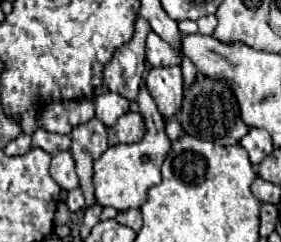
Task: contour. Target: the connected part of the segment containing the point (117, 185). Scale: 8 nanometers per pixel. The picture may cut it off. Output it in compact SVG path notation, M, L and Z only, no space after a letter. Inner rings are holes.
M141 85L137 105L139 105L139 113L145 119L145 137L133 145L113 145L95 161L93 185L95 185L95 199L99 207L113 207L117 211L139 209L147 201L147 191L159 185L161 181L159 169L163 157L167 157L167 149L171 147L171 141L165 135L165 119L157 111L157 105L145 85Z

